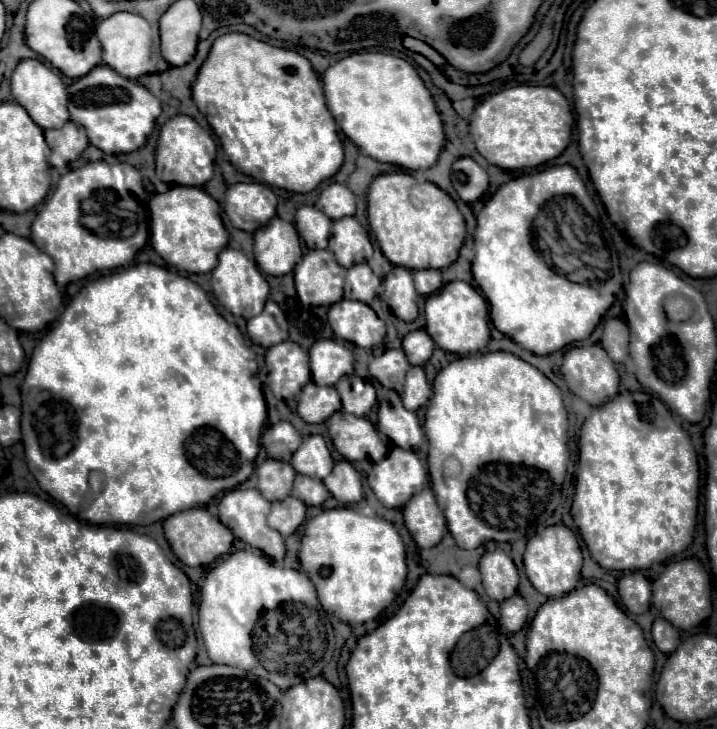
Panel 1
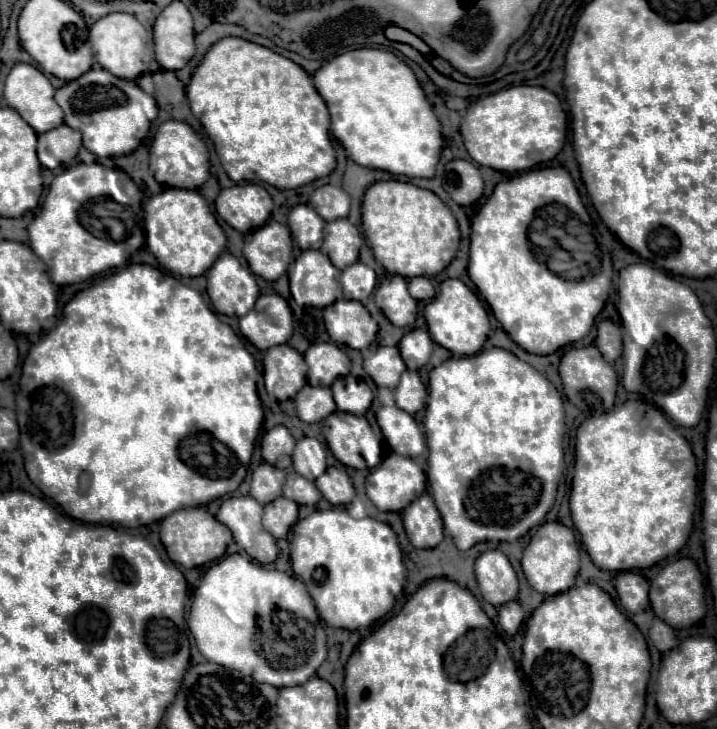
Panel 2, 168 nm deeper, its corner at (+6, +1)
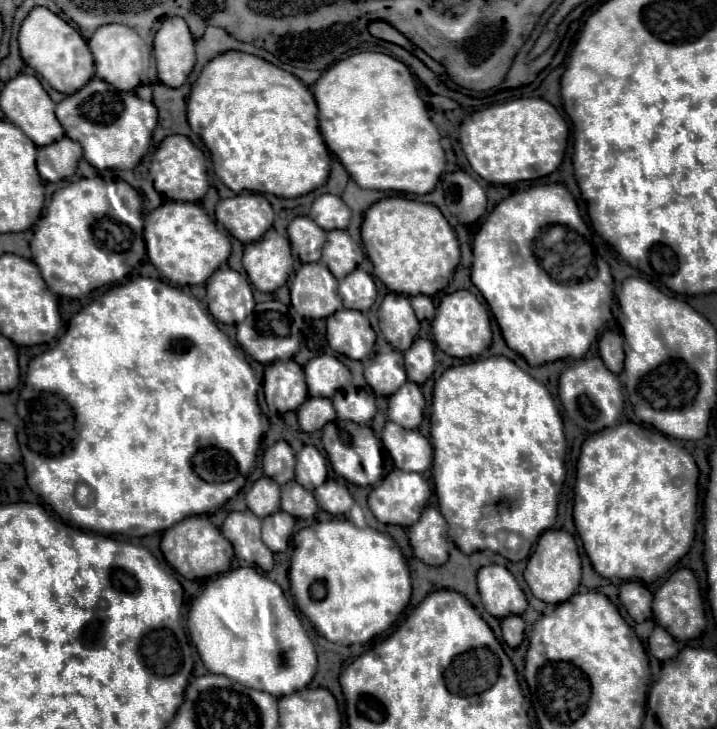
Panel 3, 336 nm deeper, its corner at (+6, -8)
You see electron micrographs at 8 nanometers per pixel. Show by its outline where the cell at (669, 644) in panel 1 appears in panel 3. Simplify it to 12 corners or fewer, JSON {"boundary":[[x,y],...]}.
{"boundary":[[655,626],[647,642],[649,654],[671,660],[679,652],[675,638]]}

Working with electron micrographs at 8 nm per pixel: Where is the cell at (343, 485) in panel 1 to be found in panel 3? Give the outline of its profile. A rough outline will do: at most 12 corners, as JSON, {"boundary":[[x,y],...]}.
{"boundary":[[327,480],[313,494],[333,516],[345,516],[353,506],[349,490]]}

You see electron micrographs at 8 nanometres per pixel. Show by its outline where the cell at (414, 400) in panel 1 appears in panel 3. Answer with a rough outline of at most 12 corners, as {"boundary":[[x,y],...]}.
{"boundary":[[413,382],[388,398],[388,420],[419,428],[425,398]]}

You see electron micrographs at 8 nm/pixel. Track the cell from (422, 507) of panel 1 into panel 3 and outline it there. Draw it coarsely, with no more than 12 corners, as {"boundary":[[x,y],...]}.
{"boundary":[[435,506],[409,528],[417,558],[441,566],[449,558],[447,524]]}

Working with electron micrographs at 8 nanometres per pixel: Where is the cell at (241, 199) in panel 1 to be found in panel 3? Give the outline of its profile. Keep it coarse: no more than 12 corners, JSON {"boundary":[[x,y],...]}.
{"boundary":[[261,194],[219,200],[215,218],[249,244],[273,224]]}

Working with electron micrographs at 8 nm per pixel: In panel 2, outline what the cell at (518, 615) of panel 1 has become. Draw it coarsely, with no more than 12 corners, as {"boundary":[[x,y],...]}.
{"boundary":[[517,601],[501,605],[501,629],[515,635],[525,611]]}

